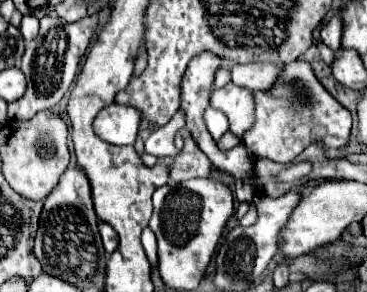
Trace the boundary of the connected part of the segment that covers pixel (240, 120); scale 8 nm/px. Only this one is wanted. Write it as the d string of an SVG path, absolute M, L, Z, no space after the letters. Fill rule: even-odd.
M228 83L222 89L214 89L210 105L226 113L230 121L230 133L234 133L242 141L242 135L252 127L254 91Z

